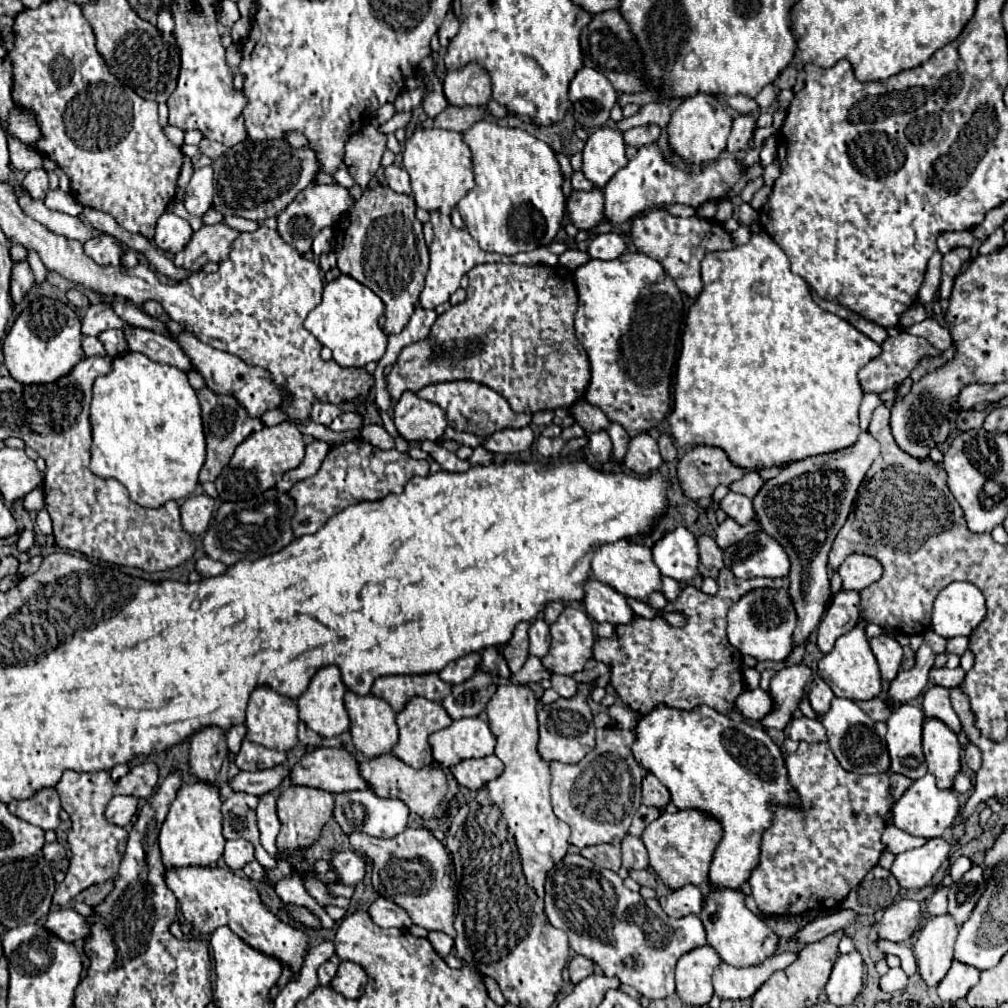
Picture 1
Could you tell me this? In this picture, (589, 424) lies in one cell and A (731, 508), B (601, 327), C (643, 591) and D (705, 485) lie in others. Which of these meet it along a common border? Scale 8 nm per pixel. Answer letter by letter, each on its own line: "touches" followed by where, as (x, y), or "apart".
A: apart
B: touches (598, 408)
C: apart
D: apart

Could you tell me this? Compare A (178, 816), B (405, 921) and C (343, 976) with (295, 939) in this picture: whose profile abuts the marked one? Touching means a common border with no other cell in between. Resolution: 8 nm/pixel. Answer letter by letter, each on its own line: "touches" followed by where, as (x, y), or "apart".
A: touches (190, 865)
B: apart
C: apart

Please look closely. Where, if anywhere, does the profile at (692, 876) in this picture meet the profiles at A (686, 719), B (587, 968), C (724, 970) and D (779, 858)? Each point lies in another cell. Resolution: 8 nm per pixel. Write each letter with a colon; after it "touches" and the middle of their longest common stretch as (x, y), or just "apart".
A: touches (718, 843)
B: apart
C: apart
D: apart

